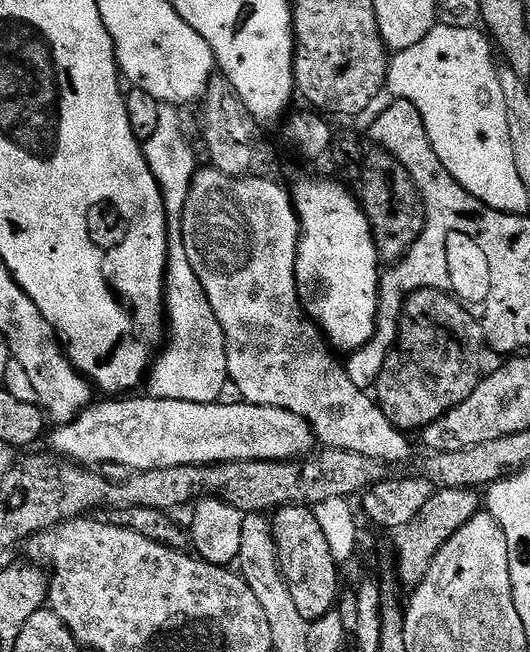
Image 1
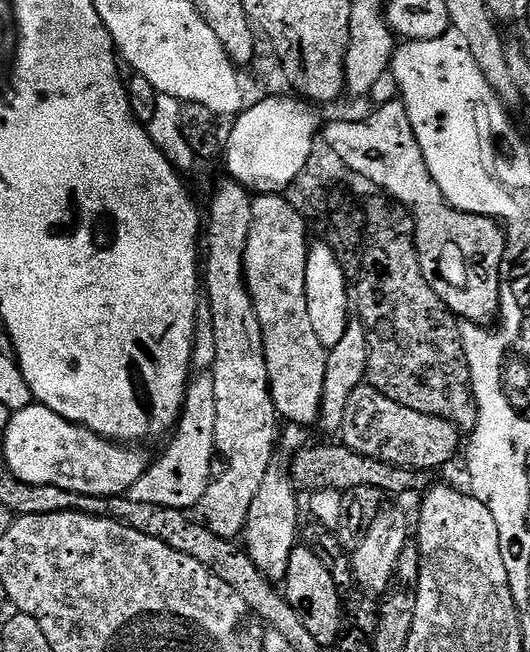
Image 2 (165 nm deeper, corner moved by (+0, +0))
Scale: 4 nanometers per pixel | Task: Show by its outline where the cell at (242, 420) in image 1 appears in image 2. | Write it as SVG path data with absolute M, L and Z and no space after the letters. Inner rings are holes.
M32 403L30 406L26 406L26 410L18 410L12 413L10 422L6 426L6 438L2 442L2 453L6 458L6 462L9 464L9 469L24 483L33 484L34 486L60 486L63 490L74 491L82 495L94 495L102 497L122 496L127 494L130 490L130 486L134 486L134 482L138 482L138 478L142 478L142 474L148 468L149 461L144 460L144 456L140 452L135 452L135 447L125 446L123 443L115 440L108 440L105 436L99 436L94 434L89 428L82 428L79 424L70 422L62 416L62 414L56 414L54 410L50 410L44 404Z

